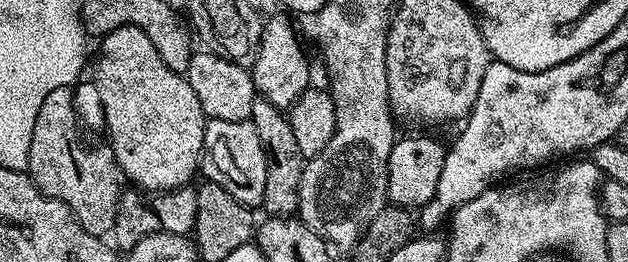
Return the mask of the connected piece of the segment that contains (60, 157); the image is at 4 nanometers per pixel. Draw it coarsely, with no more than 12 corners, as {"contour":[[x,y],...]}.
{"contour":[[71,88],[34,119],[26,172],[90,235],[118,215],[111,144],[84,145]]}

